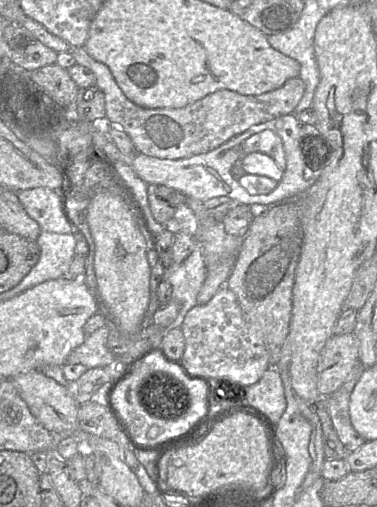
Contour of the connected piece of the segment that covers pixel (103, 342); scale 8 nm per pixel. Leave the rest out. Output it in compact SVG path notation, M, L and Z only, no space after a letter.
M108 326L87 335L84 342L67 357L68 364L82 364L89 368L119 367L115 356L107 348Z

